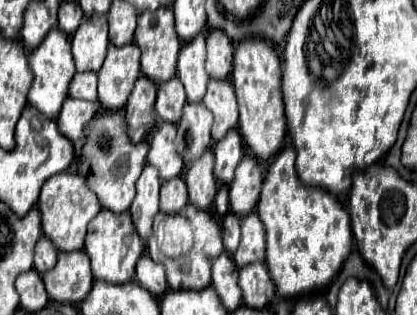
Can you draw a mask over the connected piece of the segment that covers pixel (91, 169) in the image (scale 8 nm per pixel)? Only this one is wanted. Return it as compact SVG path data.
M102 112L100 118L96 118L96 126L92 126L92 138L88 138L88 158L84 158L84 166L80 166L78 172L88 178L88 186L92 186L106 210L128 210L136 196L136 180L146 164L148 148L148 142L144 142L144 146L128 146L128 140L124 138L124 126L120 126L120 114Z

